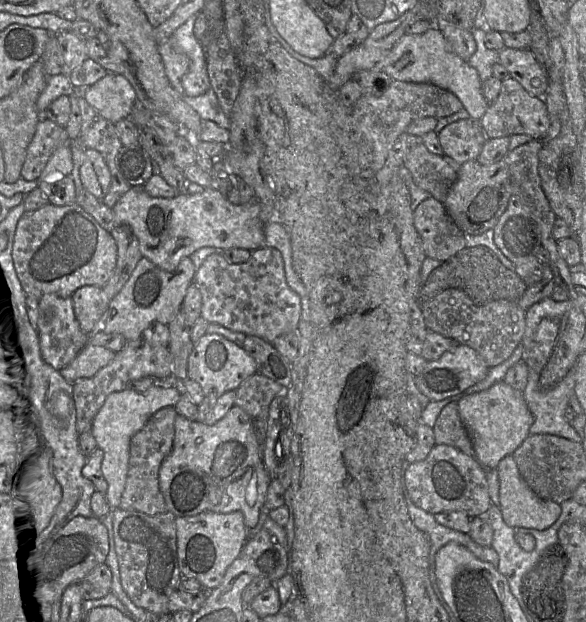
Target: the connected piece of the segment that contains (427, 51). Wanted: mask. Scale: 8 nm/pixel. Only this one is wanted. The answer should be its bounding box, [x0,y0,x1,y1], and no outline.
[384,25,489,120]

